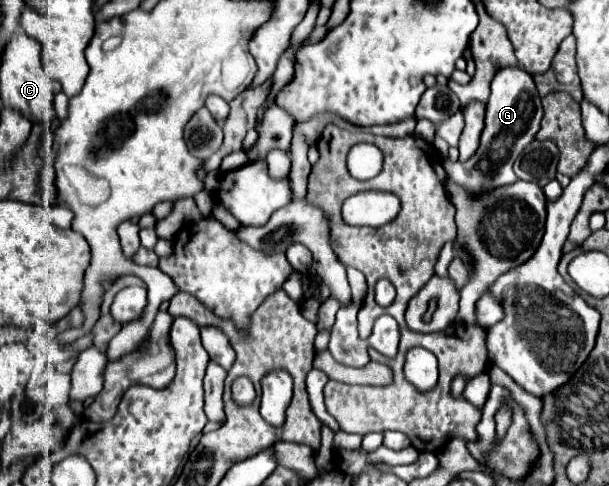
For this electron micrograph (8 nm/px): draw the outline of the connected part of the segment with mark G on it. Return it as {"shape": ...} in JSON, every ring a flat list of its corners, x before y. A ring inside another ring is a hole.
{"shape":[[518,65,500,69,492,81,490,101,486,105,486,127,482,131,480,149,466,162,444,160,443,167,448,179,466,187,472,193,482,193,514,183,516,175,512,171,512,165,516,161,516,155,528,143,532,143,534,135,540,129,540,119,542,103,532,75]]}

